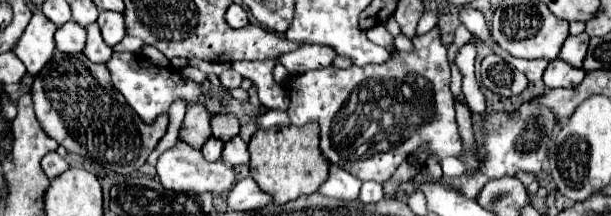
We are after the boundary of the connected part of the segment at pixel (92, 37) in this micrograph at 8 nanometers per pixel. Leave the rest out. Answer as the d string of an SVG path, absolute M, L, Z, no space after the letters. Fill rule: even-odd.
M98 23L88 25L86 31L88 31L88 41L86 41L86 47L84 47L84 55L92 63L106 63L112 55L112 47L108 47L104 43L104 39L100 35L100 29L98 29Z

